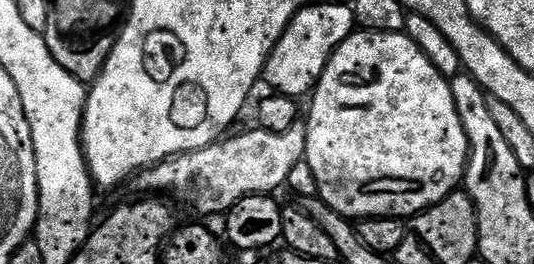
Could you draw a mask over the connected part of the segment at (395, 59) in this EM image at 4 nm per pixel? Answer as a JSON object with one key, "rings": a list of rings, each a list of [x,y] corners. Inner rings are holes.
{"rings":[[[356,31],[350,37],[346,37],[342,43],[335,49],[331,61],[325,67],[325,71],[321,75],[319,84],[315,86],[310,94],[311,110],[306,110],[305,124],[307,126],[307,155],[305,160],[309,163],[309,168],[313,170],[313,176],[317,178],[317,191],[319,198],[325,203],[329,203],[329,207],[333,207],[333,211],[337,211],[342,217],[348,219],[362,219],[364,217],[398,217],[400,219],[410,219],[422,209],[433,207],[437,203],[441,203],[441,199],[445,199],[450,193],[456,192],[460,188],[461,182],[464,180],[467,171],[467,136],[465,135],[465,127],[461,123],[461,115],[457,115],[457,103],[453,103],[453,91],[451,90],[451,82],[448,78],[441,75],[441,71],[437,71],[437,67],[433,67],[433,63],[429,63],[429,59],[425,59],[425,51],[421,51],[421,47],[417,47],[417,43],[413,43],[413,39],[408,37],[406,32],[401,33],[373,33],[370,31]]]}

